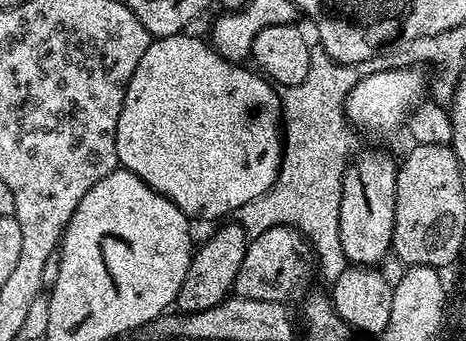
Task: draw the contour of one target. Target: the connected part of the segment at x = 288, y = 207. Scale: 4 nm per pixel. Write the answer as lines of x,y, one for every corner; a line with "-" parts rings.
318,49
310,55
308,75
304,77
304,81
293,86
283,85
277,88
284,124
282,164
278,167
278,176
274,184
260,197
248,201
248,205
244,205
236,213
238,226
244,228
250,237
268,233
268,229
273,227
287,225
301,231
312,244
312,251
322,258
322,275
330,285
335,283
348,266
344,249
340,245
340,197
348,166
346,154
350,151
350,139
346,136
346,127
348,128
346,99
359,78
360,71
357,66
338,63
326,51

